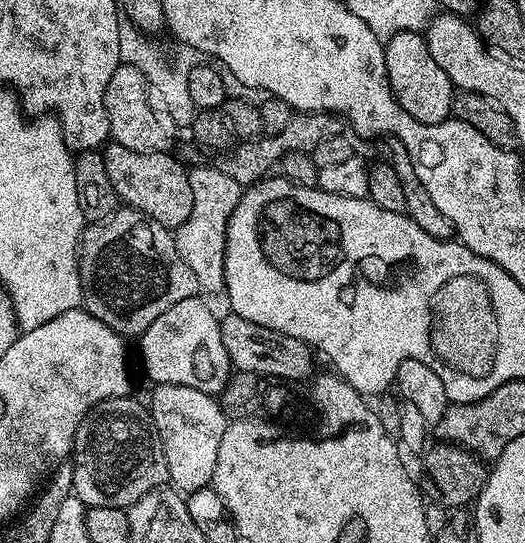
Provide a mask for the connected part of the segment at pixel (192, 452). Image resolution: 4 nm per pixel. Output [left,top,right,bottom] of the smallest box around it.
[149,384,229,494]

